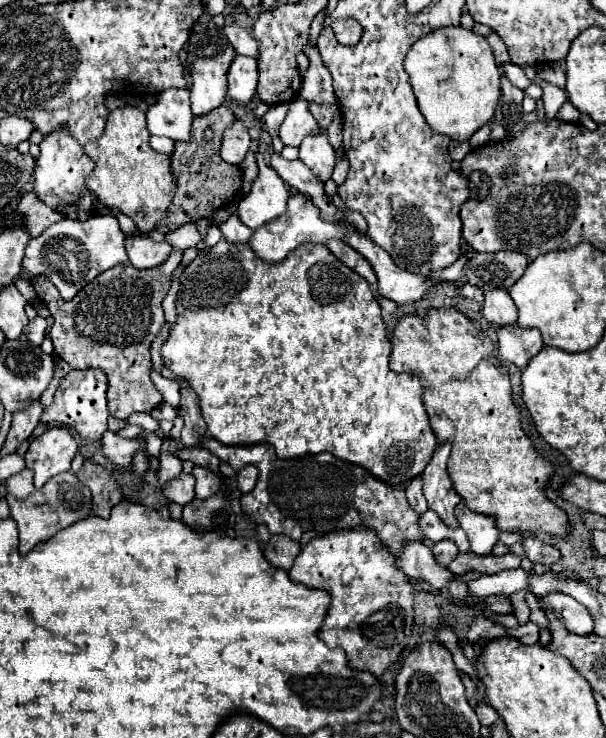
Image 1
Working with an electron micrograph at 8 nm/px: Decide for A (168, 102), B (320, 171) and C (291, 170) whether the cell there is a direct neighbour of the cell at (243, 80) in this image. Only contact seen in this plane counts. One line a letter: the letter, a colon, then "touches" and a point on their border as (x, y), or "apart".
A: apart
B: apart
C: apart

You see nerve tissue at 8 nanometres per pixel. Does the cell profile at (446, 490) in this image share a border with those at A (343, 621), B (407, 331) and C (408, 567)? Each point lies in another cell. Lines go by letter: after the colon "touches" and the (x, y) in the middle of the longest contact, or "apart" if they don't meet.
A: apart
B: touches (447, 469)
C: apart

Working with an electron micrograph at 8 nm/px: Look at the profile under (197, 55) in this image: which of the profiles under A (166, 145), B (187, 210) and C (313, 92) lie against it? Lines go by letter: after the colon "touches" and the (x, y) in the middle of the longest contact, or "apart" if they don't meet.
A: apart
B: touches (209, 111)
C: apart

